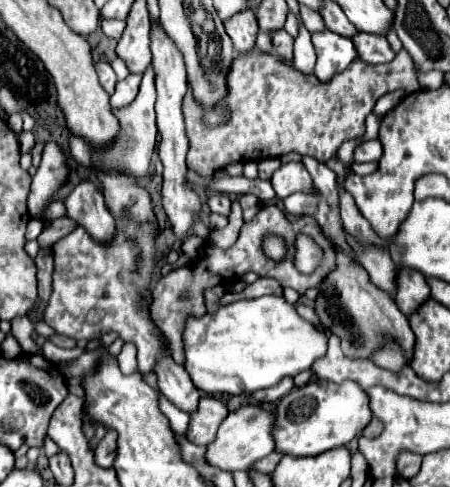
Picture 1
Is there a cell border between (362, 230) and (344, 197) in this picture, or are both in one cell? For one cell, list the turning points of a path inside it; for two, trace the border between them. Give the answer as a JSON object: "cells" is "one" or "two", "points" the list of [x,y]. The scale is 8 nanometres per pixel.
{"cells":"one","points":[[360,221]]}

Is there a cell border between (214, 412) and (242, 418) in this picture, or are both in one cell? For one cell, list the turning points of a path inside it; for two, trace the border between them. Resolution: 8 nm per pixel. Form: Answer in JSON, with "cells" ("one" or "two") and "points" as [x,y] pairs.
{"cells":"two","points":[[206,446],[215,440],[217,429],[221,421],[230,413],[230,409]]}

